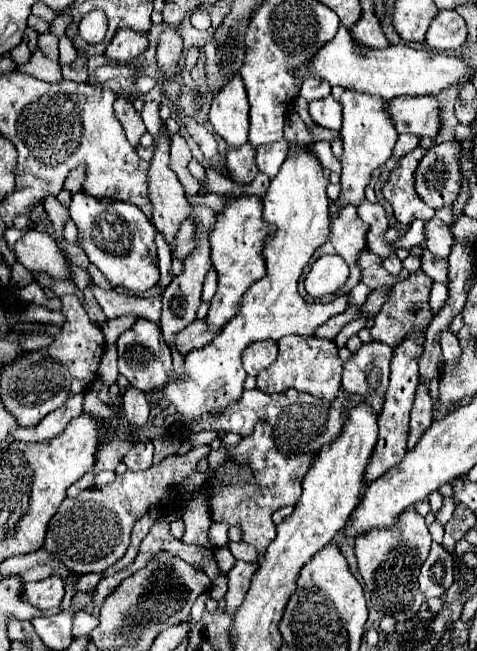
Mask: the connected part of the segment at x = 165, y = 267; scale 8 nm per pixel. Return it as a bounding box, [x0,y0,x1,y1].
[155,232,173,288]

